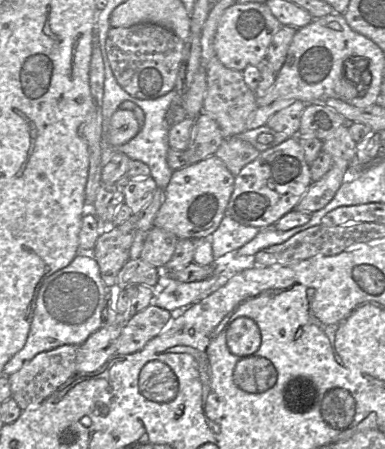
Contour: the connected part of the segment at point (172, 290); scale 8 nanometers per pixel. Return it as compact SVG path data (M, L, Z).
M215 273L205 280L189 283L166 277L165 281L163 280L162 288L155 293L152 304L168 311L185 309L212 293L216 280L217 275Z

